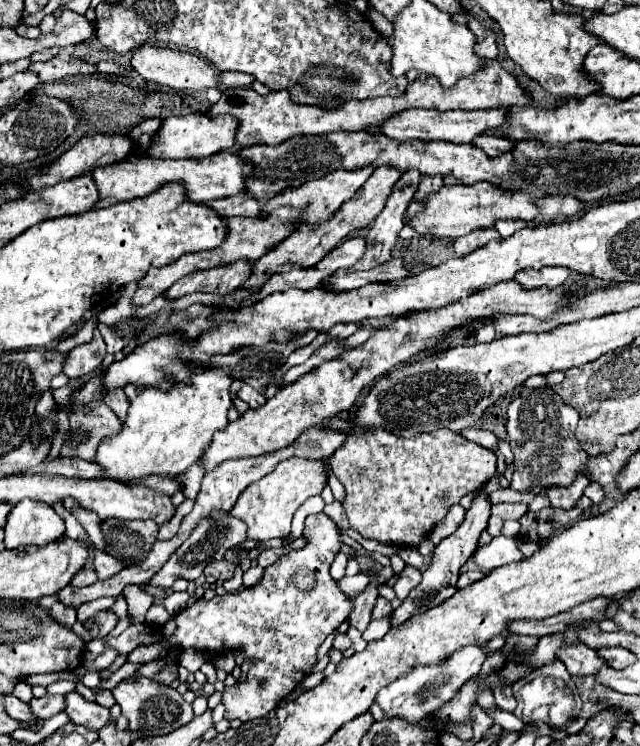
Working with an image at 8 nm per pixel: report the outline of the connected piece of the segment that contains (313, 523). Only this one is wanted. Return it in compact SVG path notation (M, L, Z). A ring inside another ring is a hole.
M323 512L311 514L305 520L303 536L309 540L309 544L303 550L287 552L275 564L265 568L265 574L259 580L259 584L245 588L241 594L215 596L211 600L203 598L203 600L195 602L193 606L185 608L183 612L179 612L175 616L177 628L171 636L163 636L163 626L131 624L121 636L109 638L107 646L115 648L119 654L127 656L137 646L151 646L151 644L163 642L165 650L159 654L157 660L165 660L169 656L169 652L185 650L185 648L195 648L199 652L217 652L217 654L225 652L225 650L243 652L245 660L251 660L253 664L249 668L249 678L245 682L237 682L234 687L227 686L222 691L221 704L225 706L225 718L227 720L237 718L241 722L247 722L247 720L261 718L261 716L269 714L273 708L279 706L279 700L283 700L295 686L301 684L301 680L305 676L309 676L313 672L313 666L317 664L317 648L323 644L323 640L331 632L335 632L349 618L349 612L353 610L353 602L341 592L341 588L337 586L337 582L329 574L329 566L341 548L337 524L329 516L325 516ZM303 570L307 570L307 574L311 574L311 578L315 578L315 582L311 582L311 586L299 586L299 574L303 574Z

